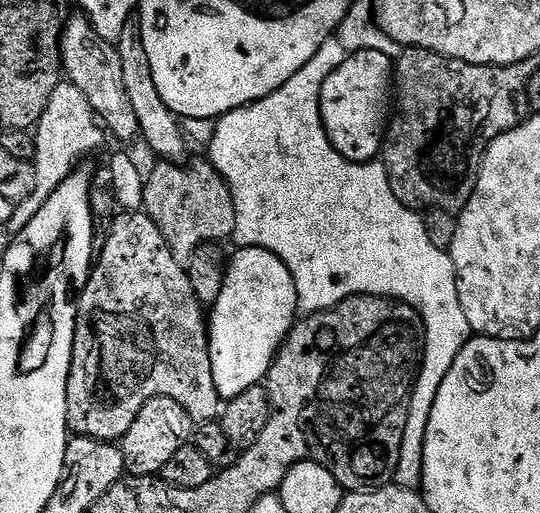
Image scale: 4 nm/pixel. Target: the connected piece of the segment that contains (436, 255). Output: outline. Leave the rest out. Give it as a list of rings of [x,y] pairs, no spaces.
[[[335,36],[327,38],[325,44],[321,44],[321,48],[317,48],[317,56],[313,56],[313,60],[309,60],[309,64],[305,64],[305,68],[301,68],[301,72],[289,76],[289,80],[285,80],[285,84],[281,84],[281,88],[277,88],[277,92],[273,92],[256,102],[250,102],[248,106],[237,108],[218,119],[215,123],[213,140],[209,143],[209,150],[211,150],[209,161],[215,167],[215,171],[223,177],[228,188],[231,189],[233,204],[237,212],[233,235],[233,242],[236,242],[234,245],[239,248],[248,246],[249,248],[261,248],[265,252],[273,252],[273,256],[277,256],[277,260],[281,260],[281,264],[285,264],[285,268],[289,268],[289,276],[293,276],[293,284],[297,288],[299,309],[304,315],[317,314],[321,310],[331,310],[337,304],[341,304],[341,300],[352,298],[358,294],[372,294],[373,296],[398,298],[400,302],[408,302],[421,316],[423,330],[427,334],[427,341],[423,348],[423,369],[419,371],[419,378],[415,381],[415,391],[411,397],[411,407],[409,408],[409,421],[405,423],[405,436],[401,436],[401,456],[397,459],[397,472],[393,479],[394,485],[404,486],[407,490],[418,491],[423,484],[425,428],[429,428],[429,412],[433,412],[433,400],[437,400],[437,392],[441,389],[445,375],[448,374],[449,368],[453,368],[453,360],[457,360],[461,348],[465,348],[465,344],[471,341],[473,331],[469,319],[465,316],[465,308],[461,308],[461,296],[457,292],[455,265],[450,253],[436,248],[429,240],[429,232],[425,232],[423,218],[416,211],[401,204],[401,200],[397,200],[382,161],[350,162],[345,160],[345,156],[341,156],[341,152],[337,152],[337,148],[333,148],[333,144],[325,132],[321,120],[321,108],[319,107],[321,88],[325,84],[325,80],[329,76],[333,76],[333,72],[337,72],[337,68],[341,68],[341,64],[349,53],[348,47],[343,47],[337,39],[338,37]]]

